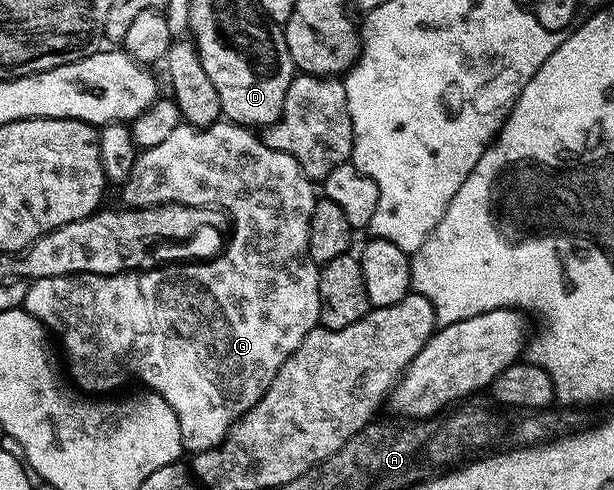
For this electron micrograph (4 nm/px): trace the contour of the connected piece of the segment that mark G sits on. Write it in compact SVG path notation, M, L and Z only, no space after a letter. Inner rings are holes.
M219 122L209 124L206 128L193 128L191 124L179 123L178 128L172 130L172 134L168 134L168 138L164 138L164 142L160 142L160 146L150 147L139 153L133 164L132 174L121 185L120 192L122 192L123 198L121 201L125 207L131 208L180 204L195 205L197 208L216 208L229 215L236 214L236 232L229 233L231 236L230 241L226 244L226 253L218 255L215 260L210 260L207 264L174 264L171 268L155 267L154 270L158 274L158 280L154 280L154 292L158 292L158 320L150 320L150 324L142 324L142 320L138 320L138 316L142 316L142 312L146 312L146 308L150 308L150 304L154 304L154 300L142 300L142 292L146 292L146 288L150 288L150 284L146 284L146 280L134 280L134 284L126 284L126 280L114 280L114 284L118 284L118 288L110 288L110 280L106 280L106 288L102 288L102 280L72 280L69 276L40 278L28 290L24 301L26 312L46 325L47 329L56 337L61 355L64 357L65 371L68 373L69 379L83 393L114 394L119 391L117 388L121 384L126 384L129 380L143 380L146 383L143 385L149 391L160 394L160 398L164 398L164 402L168 402L168 406L172 406L172 410L176 414L176 422L180 422L182 446L187 453L197 454L209 448L216 448L222 443L222 439L230 433L231 428L241 420L242 415L248 410L252 410L252 406L256 406L256 402L260 402L260 398L268 390L272 378L276 378L280 366L284 366L284 362L294 353L296 346L300 346L300 342L304 342L304 338L312 329L319 327L319 265L314 263L308 250L308 226L316 199L314 188L315 185L312 181L300 170L296 158L272 150L268 145L263 144L251 129L243 125ZM134 288L138 288L138 300L122 300L122 296L130 296L130 292L134 292Z

